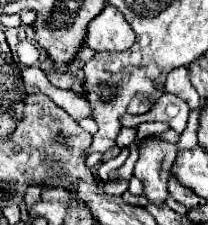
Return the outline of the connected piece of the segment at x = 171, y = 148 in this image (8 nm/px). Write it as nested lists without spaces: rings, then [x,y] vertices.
[[[150,139],[140,147],[140,159],[134,175],[144,183],[144,195],[150,203],[164,203],[168,195],[168,175],[176,159],[176,143]]]

